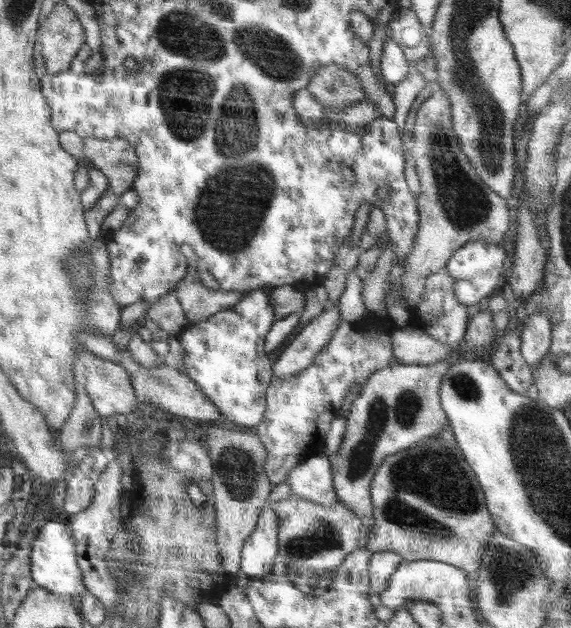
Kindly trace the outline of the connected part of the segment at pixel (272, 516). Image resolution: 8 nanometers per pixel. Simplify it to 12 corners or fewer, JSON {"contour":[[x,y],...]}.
{"contour":[[267,504],[243,546],[240,571],[271,574],[278,517]]}

